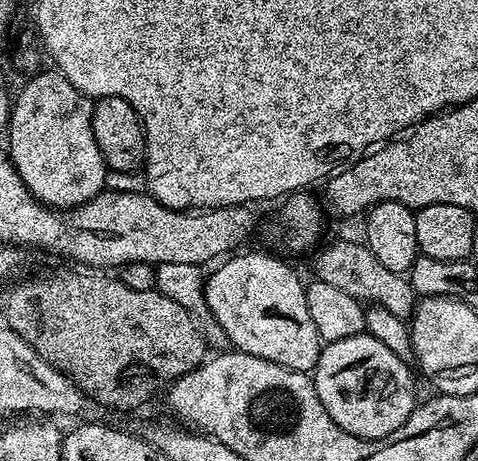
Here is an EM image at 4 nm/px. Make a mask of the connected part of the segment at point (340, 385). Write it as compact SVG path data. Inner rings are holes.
M367 334L342 338L338 342L325 343L321 347L314 369L316 393L322 406L326 406L326 414L330 414L332 421L342 430L346 430L346 434L354 434L363 440L384 440L402 427L418 403L417 377L413 369L408 367L402 358L398 358L398 354L394 354L394 350L390 350L390 346L382 346L378 338Z

